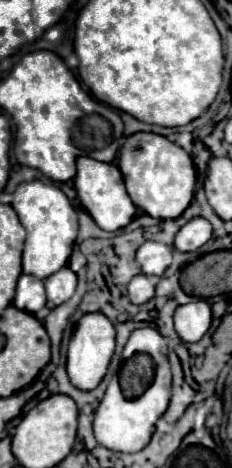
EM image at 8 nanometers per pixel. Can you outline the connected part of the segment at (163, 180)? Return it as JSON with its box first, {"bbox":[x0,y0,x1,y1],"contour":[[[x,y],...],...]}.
{"bbox":[118,133,196,219],"contour":[[[156,133],[130,135],[120,151],[118,167],[124,175],[124,183],[134,205],[152,217],[176,219],[184,213],[184,209],[190,205],[194,197],[196,169],[190,155],[162,135]]]}

